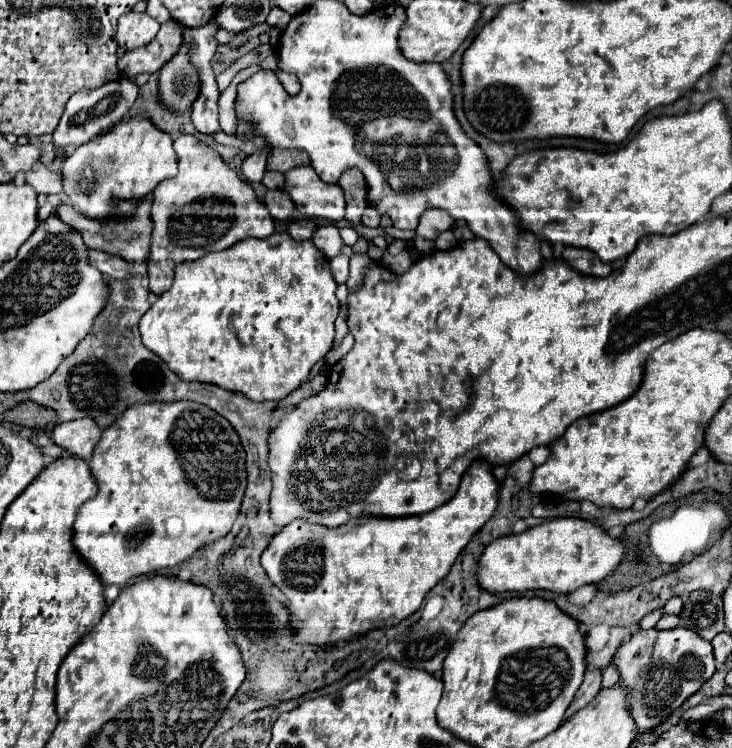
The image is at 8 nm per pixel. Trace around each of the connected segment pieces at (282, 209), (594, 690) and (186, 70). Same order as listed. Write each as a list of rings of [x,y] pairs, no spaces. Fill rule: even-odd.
[[[268,190],[264,194],[264,204],[268,206],[272,218],[276,220],[292,220],[296,206],[292,204],[292,200],[288,200],[288,194],[284,190]]]
[[[588,668],[588,670],[586,670],[584,682],[582,682],[582,686],[578,688],[572,704],[568,706],[568,710],[566,710],[566,714],[564,714],[564,722],[570,720],[580,708],[584,708],[584,706],[598,694],[598,690],[600,690],[600,680],[602,680],[602,672],[600,672],[600,670],[594,670],[594,668]]]
[[[182,40],[178,52],[158,72],[158,94],[166,110],[184,114],[200,94],[198,70],[190,64],[190,44]]]

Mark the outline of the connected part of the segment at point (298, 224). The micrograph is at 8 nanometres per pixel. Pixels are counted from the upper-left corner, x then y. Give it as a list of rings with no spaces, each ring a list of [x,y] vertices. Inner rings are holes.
[[[292,220],[290,226],[288,226],[288,234],[294,238],[294,240],[310,240],[312,238],[312,232],[316,230],[316,224],[312,220]]]

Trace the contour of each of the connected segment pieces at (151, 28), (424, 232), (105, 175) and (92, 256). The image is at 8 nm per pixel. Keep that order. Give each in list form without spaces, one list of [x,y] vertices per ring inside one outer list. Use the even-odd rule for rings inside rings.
[[[128,12],[118,20],[116,40],[120,48],[134,50],[134,48],[150,44],[156,38],[158,30],[160,30],[160,24],[148,14]]]
[[[430,208],[430,210],[424,212],[424,216],[420,218],[420,224],[418,224],[418,228],[416,228],[416,234],[422,236],[422,238],[428,238],[428,240],[436,240],[436,236],[438,236],[440,232],[450,230],[452,222],[454,222],[454,220],[452,220],[444,210]]]
[[[146,118],[122,120],[114,128],[98,134],[88,144],[78,146],[62,166],[64,194],[70,204],[90,220],[110,220],[118,216],[114,200],[144,200],[162,180],[176,176],[176,154],[172,138]]]
[[[88,250],[88,264],[98,268],[102,274],[106,274],[110,278],[116,278],[116,280],[130,278],[128,262],[120,256],[112,256],[112,254],[98,252],[98,250]]]

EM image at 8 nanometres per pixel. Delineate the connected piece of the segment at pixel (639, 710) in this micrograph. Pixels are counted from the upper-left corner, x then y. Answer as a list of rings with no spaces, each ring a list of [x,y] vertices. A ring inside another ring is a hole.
[[[680,626],[672,630],[636,630],[630,640],[620,644],[612,662],[620,672],[616,684],[626,688],[626,706],[636,722],[636,732],[654,730],[716,672],[712,644]]]

